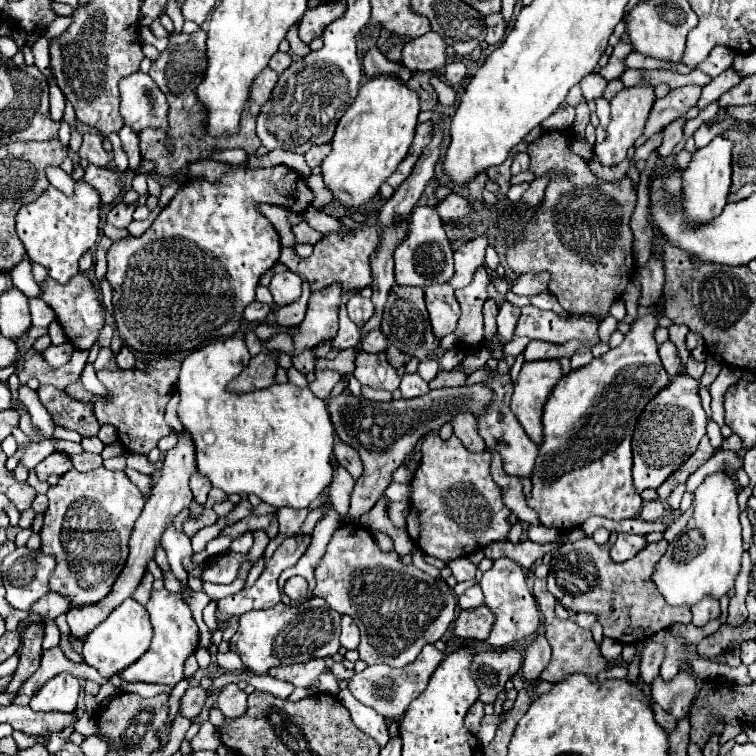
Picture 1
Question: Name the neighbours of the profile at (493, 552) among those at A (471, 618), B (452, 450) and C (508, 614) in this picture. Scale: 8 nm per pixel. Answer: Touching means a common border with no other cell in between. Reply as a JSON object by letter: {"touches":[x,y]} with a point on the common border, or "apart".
{"A":"apart","B":{"touches":[494,541]},"C":{"touches":[513,560]}}

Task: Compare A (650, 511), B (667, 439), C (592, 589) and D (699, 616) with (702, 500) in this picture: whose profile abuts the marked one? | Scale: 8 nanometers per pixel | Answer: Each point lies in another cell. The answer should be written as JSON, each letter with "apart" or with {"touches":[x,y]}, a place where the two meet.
{"A":"apart","B":"apart","C":{"touches":[658,588]},"D":{"touches":[704,596]}}

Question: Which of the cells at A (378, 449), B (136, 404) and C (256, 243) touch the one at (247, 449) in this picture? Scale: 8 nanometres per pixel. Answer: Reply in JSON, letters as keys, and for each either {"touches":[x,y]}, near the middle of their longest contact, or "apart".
{"A":{"touches":[330,420]},"B":{"touches":[176,377]},"C":{"touches":[213,341]}}

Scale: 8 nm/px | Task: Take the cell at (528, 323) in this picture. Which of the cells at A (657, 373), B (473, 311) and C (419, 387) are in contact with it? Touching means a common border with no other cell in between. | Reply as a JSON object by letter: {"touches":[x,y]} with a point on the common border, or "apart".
{"A":{"touches":[583,365]},"B":"apart","C":"apart"}

